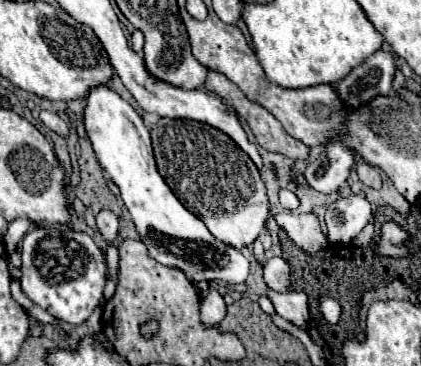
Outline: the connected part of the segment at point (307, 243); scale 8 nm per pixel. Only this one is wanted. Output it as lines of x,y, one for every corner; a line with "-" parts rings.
279,212
275,214
275,222
307,254
317,254
321,248
329,244
321,232
319,218
313,212
307,212
307,214

